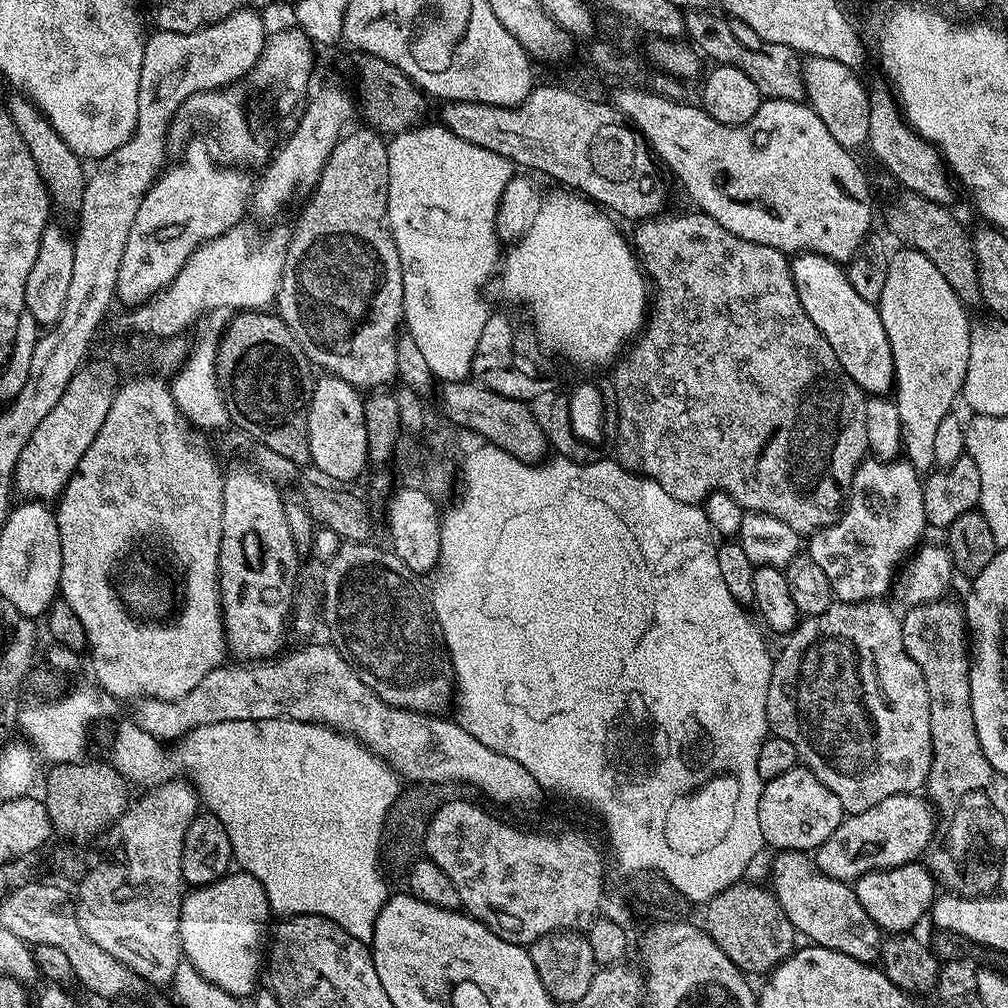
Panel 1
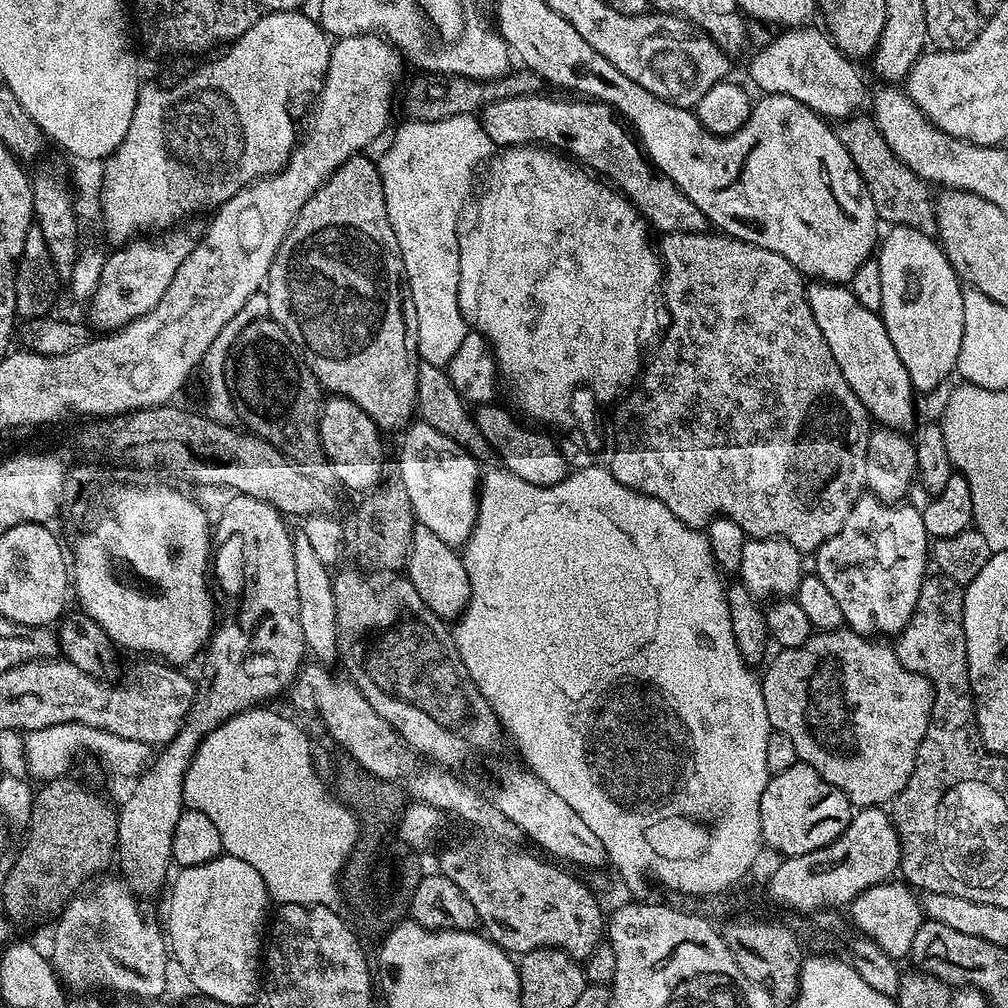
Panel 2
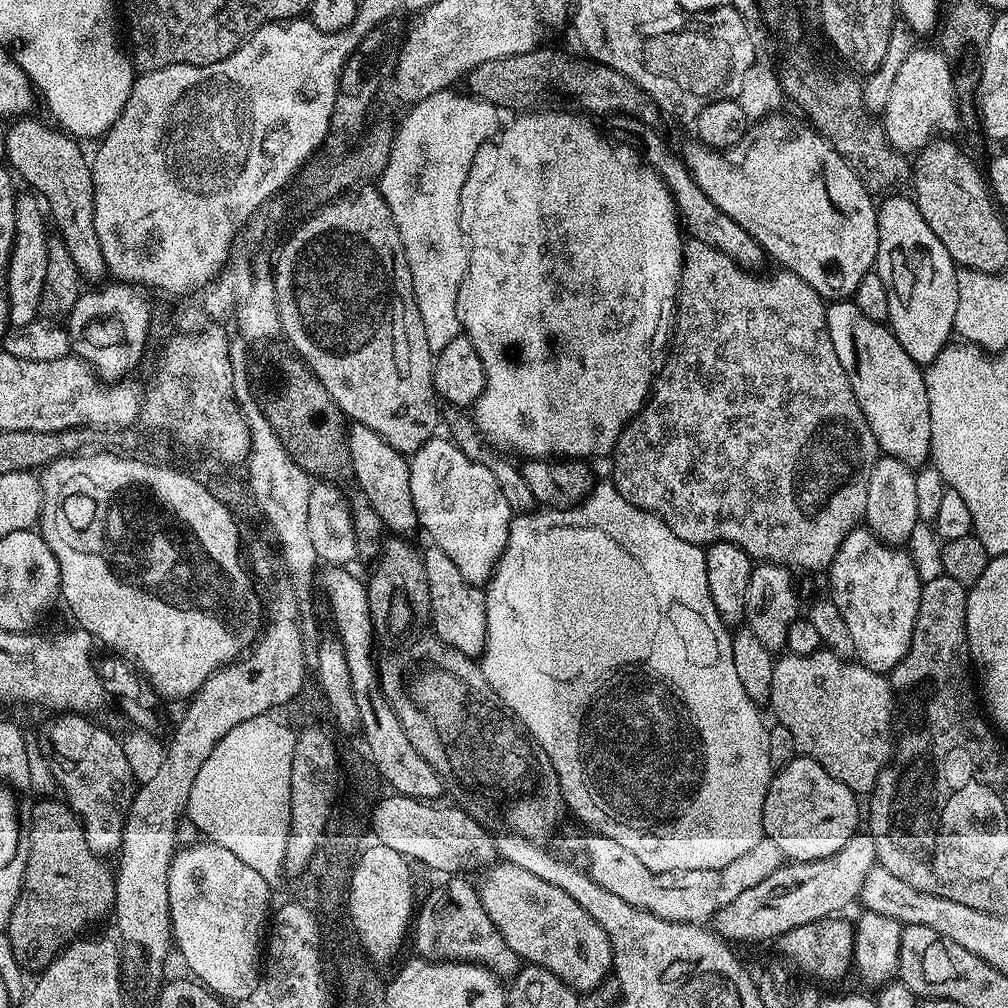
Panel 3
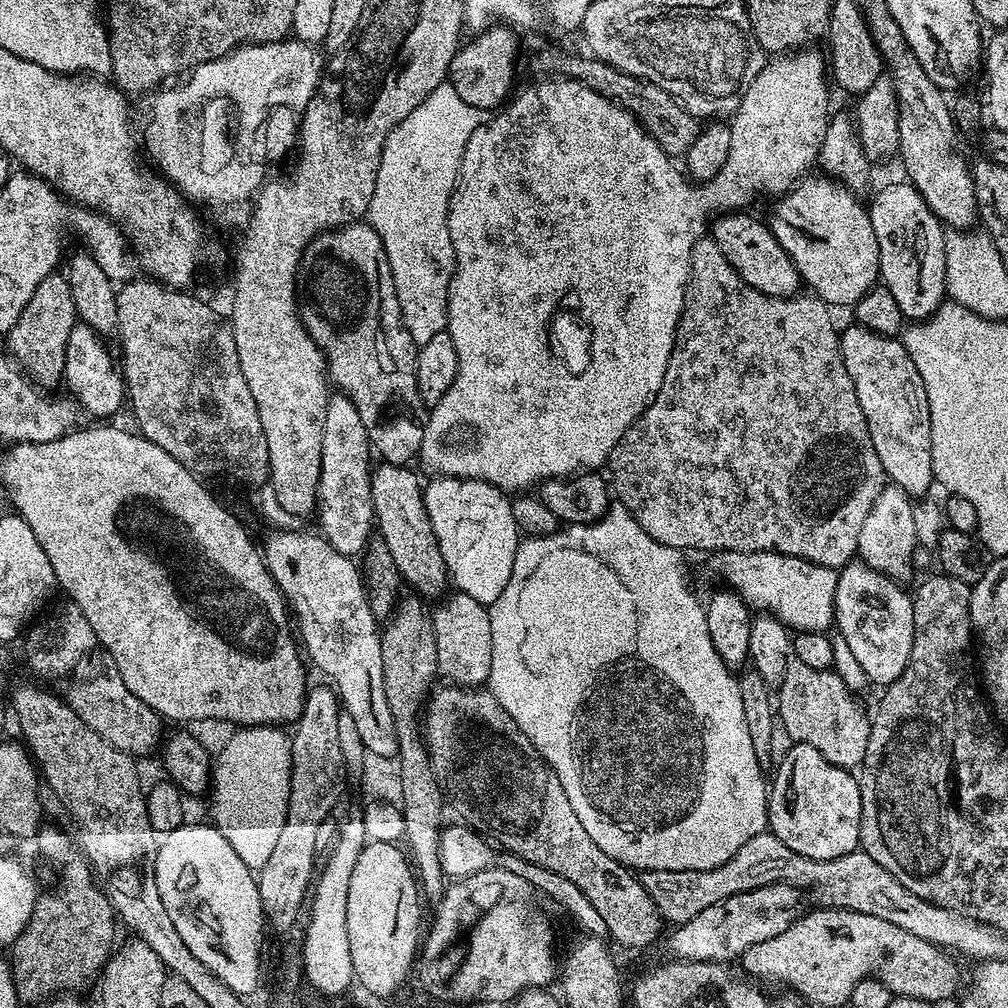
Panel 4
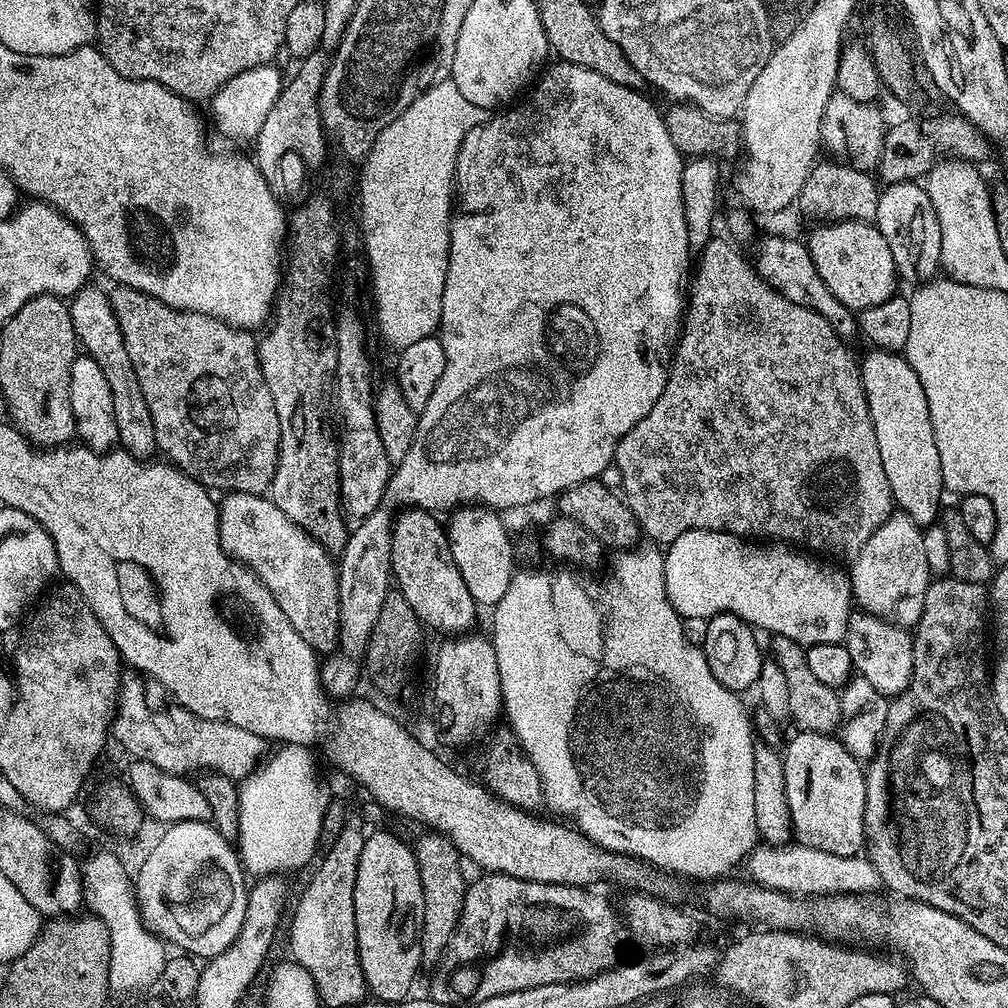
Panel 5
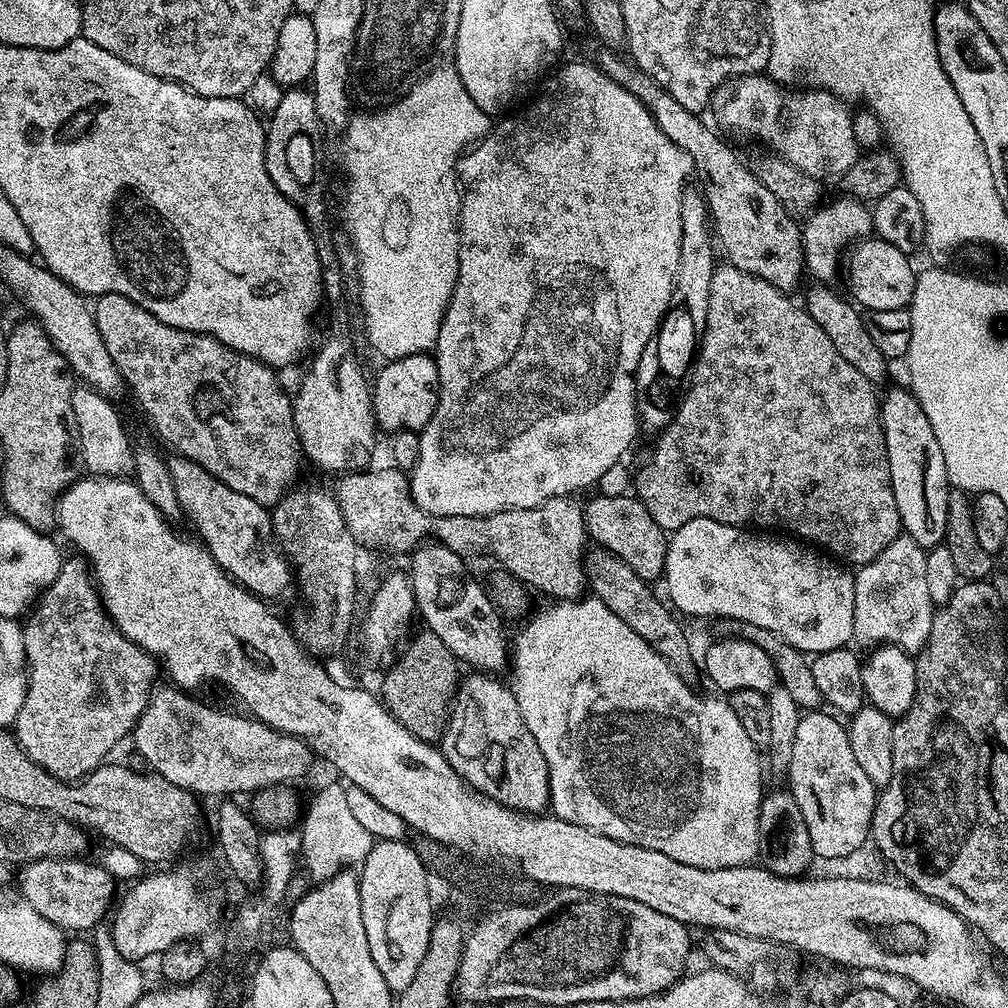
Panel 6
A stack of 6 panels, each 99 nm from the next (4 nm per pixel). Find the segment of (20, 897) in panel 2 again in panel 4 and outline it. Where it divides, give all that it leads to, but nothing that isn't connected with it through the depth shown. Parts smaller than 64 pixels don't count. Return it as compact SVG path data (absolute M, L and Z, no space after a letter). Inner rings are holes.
M44 826L36 833L34 844L44 851L44 856L50 863L56 864L60 881L49 892L41 891L37 895L29 922L10 948L14 986L18 990L18 998L25 1005L36 1004L39 1000L47 1002L61 994L80 994L83 993L83 988L88 988L91 984L93 987L99 981L105 962L112 957L117 943L116 928L118 929L116 911L94 879L87 861L76 849L73 837L59 826Z

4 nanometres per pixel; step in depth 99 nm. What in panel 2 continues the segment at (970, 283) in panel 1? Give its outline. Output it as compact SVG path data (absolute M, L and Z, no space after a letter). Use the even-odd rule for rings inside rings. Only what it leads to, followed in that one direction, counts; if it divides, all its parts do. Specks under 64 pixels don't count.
M853 114L839 125L838 135L842 146L851 154L854 166L874 202L874 210L881 221L888 226L916 228L919 232L935 233L936 201L933 189L906 162L899 160L890 150L886 138L878 130L871 115Z

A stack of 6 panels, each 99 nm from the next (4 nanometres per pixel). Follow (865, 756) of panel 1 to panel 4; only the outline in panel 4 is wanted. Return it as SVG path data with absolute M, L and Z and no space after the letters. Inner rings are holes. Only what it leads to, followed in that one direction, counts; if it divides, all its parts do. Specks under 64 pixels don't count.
M793 659L786 670L786 678L778 686L778 719L797 744L814 746L822 758L834 766L856 770L864 763L866 744L870 738L872 721L859 704L857 693L851 692L831 668L814 670Z

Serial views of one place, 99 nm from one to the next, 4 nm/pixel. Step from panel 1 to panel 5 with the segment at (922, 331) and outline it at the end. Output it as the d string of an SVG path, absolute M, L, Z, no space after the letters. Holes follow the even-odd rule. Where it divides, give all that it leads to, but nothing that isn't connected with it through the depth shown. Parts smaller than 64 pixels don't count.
M916 182L887 185L878 198L874 223L882 238L886 238L890 254L894 254L896 275L901 281L909 280L912 286L916 286L933 279L941 271L942 230L927 187Z

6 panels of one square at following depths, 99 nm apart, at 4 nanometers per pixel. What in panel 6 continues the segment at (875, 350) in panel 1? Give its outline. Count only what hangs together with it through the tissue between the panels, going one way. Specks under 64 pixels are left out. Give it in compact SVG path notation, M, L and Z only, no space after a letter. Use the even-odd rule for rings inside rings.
M907 387L883 393L880 401L880 421L884 426L886 454L890 462L890 482L894 490L894 502L898 506L900 527L918 546L935 548L944 543L948 521L948 475L946 458L942 458L942 446L934 438L930 418Z

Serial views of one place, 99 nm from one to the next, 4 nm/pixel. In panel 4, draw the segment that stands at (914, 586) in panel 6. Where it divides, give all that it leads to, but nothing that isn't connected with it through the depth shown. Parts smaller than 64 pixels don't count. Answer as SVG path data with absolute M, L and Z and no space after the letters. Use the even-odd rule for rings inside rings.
M885 483L878 494L866 522L862 522L862 534L858 534L856 547L859 559L874 570L889 576L891 580L905 582L912 576L912 559L918 553L918 541L914 534L913 497L907 496L894 483Z

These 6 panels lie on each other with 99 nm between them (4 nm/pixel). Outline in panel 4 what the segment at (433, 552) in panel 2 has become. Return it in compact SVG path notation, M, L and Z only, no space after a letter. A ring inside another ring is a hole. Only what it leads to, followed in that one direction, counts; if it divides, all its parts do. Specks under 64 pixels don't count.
M453 591L439 601L431 613L432 625L436 631L436 649L439 675L456 686L487 685L492 661L492 631L490 611L482 602L470 598L469 594Z

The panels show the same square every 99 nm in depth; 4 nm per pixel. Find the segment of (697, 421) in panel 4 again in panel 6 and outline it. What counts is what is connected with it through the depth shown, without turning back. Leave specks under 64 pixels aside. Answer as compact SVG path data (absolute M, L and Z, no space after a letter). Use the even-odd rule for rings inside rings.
M717 263L714 278L710 282L710 310L706 310L706 330L704 337L700 339L700 351L696 353L694 367L690 373L692 385L689 386L680 409L671 413L667 427L655 437L656 449L645 458L644 465L637 470L634 492L646 506L646 510L650 510L650 518L654 518L654 522L658 522L658 526L665 530L681 528L683 524L699 516L723 524L755 526L760 530L776 530L772 528L780 527L788 531L785 533L801 541L811 542L813 545L821 544L816 546L841 561L849 560L844 561L849 565L868 564L875 556L882 554L882 550L890 546L890 542L902 535L898 506L894 502L894 490L890 482L890 462L886 454L884 426L880 421L881 397L874 385L862 376L861 371L850 366L846 359L842 358L837 347L830 342L826 330L811 317L807 309L788 299L792 298L770 282L738 270L730 263Z

